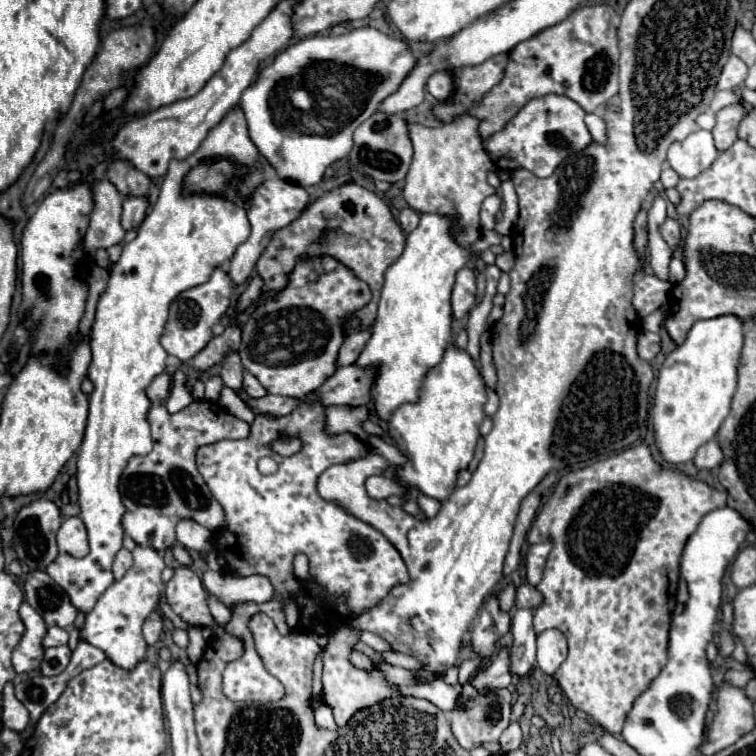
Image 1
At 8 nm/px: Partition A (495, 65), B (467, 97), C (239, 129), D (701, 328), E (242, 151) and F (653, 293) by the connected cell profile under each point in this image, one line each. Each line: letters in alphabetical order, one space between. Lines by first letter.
A B
C E
D
F

